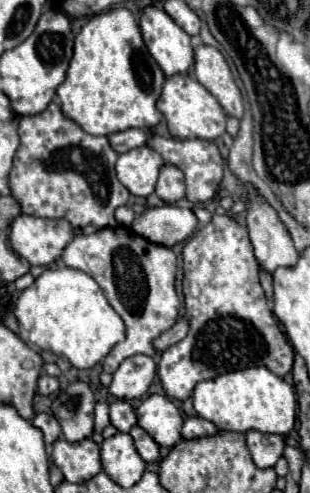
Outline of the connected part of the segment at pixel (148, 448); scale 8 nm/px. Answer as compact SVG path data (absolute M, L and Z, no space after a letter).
M133 427L131 431L129 431L129 435L133 437L133 443L135 443L135 447L137 447L137 453L141 455L141 459L143 461L155 461L155 459L159 459L159 445L141 429L141 427Z

